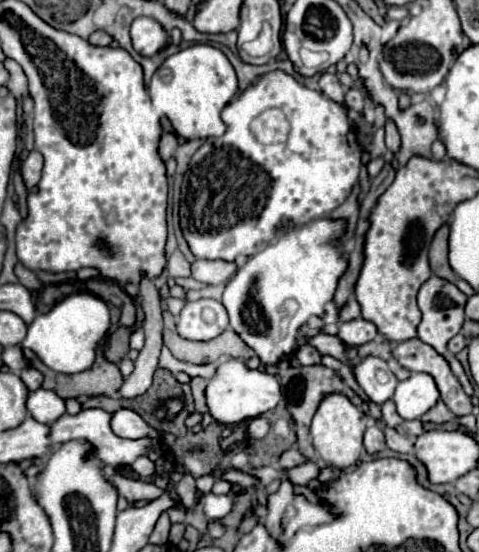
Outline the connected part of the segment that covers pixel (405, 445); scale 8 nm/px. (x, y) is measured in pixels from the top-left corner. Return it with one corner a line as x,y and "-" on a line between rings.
385,426
385,428
383,428
383,432
385,432
385,438
387,438
387,446
389,446
391,450
401,452
401,454
407,454
407,452
411,452
411,450
413,450
413,442
411,442
409,438
405,438
405,436
397,434
393,428

